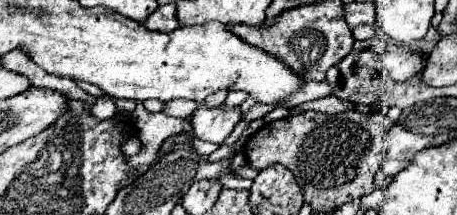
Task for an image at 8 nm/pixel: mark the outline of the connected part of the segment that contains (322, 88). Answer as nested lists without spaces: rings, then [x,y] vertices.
[[[304,82],[304,86],[294,92],[288,102],[286,102],[286,108],[292,108],[292,106],[298,106],[298,104],[304,104],[308,100],[316,100],[316,98],[326,98],[326,96],[332,96],[332,90],[328,86],[328,82]]]

